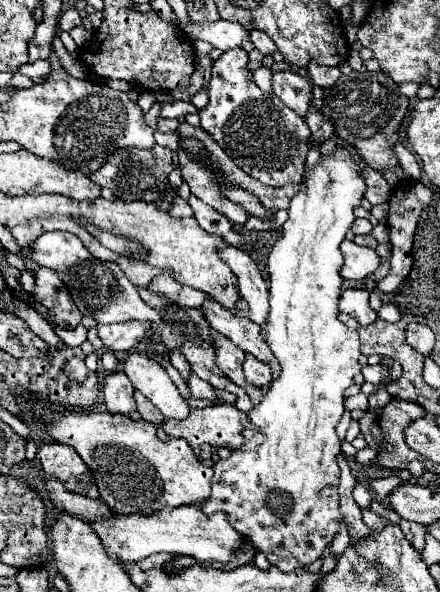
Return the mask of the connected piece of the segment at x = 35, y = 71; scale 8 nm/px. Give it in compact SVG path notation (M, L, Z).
M35 61L35 63L25 63L21 65L21 69L17 69L19 73L31 77L31 79L37 79L37 77L43 77L43 75L49 75L51 73L51 63L49 61Z

